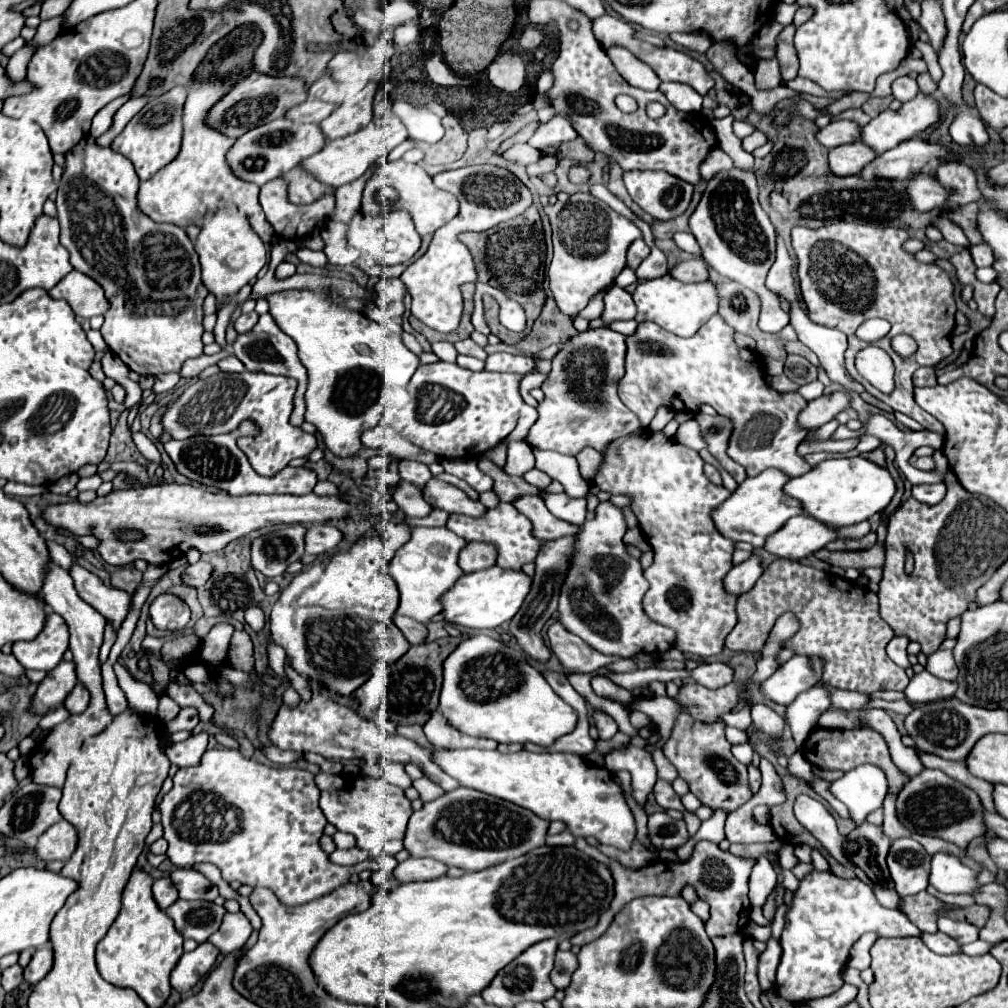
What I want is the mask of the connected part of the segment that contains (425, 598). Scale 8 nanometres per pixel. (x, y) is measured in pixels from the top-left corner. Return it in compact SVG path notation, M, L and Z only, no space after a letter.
M413 527L411 539L397 551L389 563L389 573L399 585L401 601L397 607L399 615L407 615L423 625L429 625L437 613L441 613L441 597L449 591L455 581L463 575L457 565L457 555L465 547L465 539L453 535L447 527Z

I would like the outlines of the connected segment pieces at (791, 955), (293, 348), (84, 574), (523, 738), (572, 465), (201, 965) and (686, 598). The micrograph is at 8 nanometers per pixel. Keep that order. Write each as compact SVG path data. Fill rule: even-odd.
M813 871L801 881L785 921L781 935L783 957L777 969L775 989L777 995L791 1003L821 999L841 989L841 971L849 959L849 949L863 933L877 931L881 937L921 937L921 931L901 911L877 903L873 889L861 879L841 879L833 873L819 871Z
M270 313L263 314L259 317L256 325L249 331L237 337L235 341L235 357L247 367L247 371L263 371L263 373L271 373L271 375L287 375L297 379L299 387L297 387L297 401L293 407L293 413L289 417L289 423L293 427L301 427L303 425L303 415L305 415L305 387L307 387L307 379L305 379L305 367L301 365L299 357L297 357L297 345L295 341L285 335L279 325L275 323L275 319Z
M73 563L69 573L75 579L75 587L81 599L91 603L91 607L95 607L113 625L113 629L119 631L123 619L127 617L131 597L121 589L105 585L95 573L83 569L79 563Z
M489 635L465 639L447 657L443 669L445 679L439 709L453 727L467 735L489 737L497 743L535 743L549 747L577 727L577 711L527 663L525 651L511 649L499 639Z
M537 451L535 459L537 469L559 481L565 487L565 493L569 493L571 497L585 497L589 493L589 483L585 483L585 479L581 477L575 457L553 451Z
M209 941L201 943L195 951L183 953L183 957L179 959L177 967L171 973L171 987L179 993L191 991L193 985L215 967L219 955L221 951Z
M643 431L637 437L625 437L617 443L609 445L609 451L605 453L605 461L593 481L601 491L609 491L611 495L623 493L631 495L633 503L631 509L639 519L639 527L643 529L649 545L653 547L655 561L649 569L645 569L645 577L651 583L651 589L643 597L643 609L645 613L661 623L669 625L677 631L675 647L683 653L699 655L699 657L711 657L723 653L725 637L733 631L737 623L737 599L739 595L729 593L723 587L725 575L731 571L731 555L735 551L735 541L725 539L713 519L711 513L717 509L727 497L731 497L731 491L727 491L723 485L713 485L705 473L703 473L703 459L697 451L677 445L671 437L665 437L661 431Z

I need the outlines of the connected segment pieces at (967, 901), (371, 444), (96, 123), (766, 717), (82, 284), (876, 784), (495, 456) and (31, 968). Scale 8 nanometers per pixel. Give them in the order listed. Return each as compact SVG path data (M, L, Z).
M931 885L927 887L927 893L931 893L933 897L937 897L939 901L943 901L943 903L958 905L959 907L969 907L975 904L975 901L970 895L953 895L953 894L943 894L939 893L937 889L933 889Z
M377 427L377 429L369 429L361 435L361 443L369 449L377 449L389 455L395 455L397 459L413 459L413 461L421 461L421 463L435 463L437 457L429 451L423 451L421 447L415 447L413 443L405 441L403 437L385 431L387 427Z
M132 92L125 93L125 95L121 95L121 97L117 97L117 99L113 99L111 103L107 103L95 117L93 117L93 125L91 125L91 137L101 137L111 125L113 125L113 115L115 115L115 111L130 99Z
M755 703L755 705L751 707L751 717L753 717L753 725L755 725L761 733L769 735L771 739L773 739L777 733L781 733L781 729L783 729L783 725L785 725L785 717L777 715L771 707L767 707L767 705L763 705L763 703Z
M69 271L47 293L53 299L65 299L79 317L91 319L95 315L103 315L103 311L109 309L109 301L105 299L101 285L79 271Z
M865 763L845 773L843 779L831 783L831 793L843 801L857 825L861 825L873 809L879 809L887 793L887 777L881 767Z
M503 442L498 444L495 449L487 451L485 457L489 457L498 467L503 468L507 458L507 445Z
M43 947L39 951L35 951L31 963L25 967L25 981L29 981L31 985L39 983L53 967L53 949L51 947Z

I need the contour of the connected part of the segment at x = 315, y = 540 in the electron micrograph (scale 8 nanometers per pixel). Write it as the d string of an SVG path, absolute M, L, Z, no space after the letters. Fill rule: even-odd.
M331 523L311 525L305 535L305 551L311 555L321 555L335 549L341 543L341 539L343 539L343 533Z

